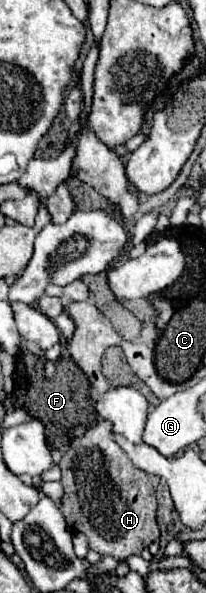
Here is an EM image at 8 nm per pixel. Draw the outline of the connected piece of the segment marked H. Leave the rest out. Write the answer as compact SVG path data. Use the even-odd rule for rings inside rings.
M100 421L94 427L88 427L84 435L72 439L58 465L62 469L60 483L64 487L60 511L72 531L80 531L88 537L90 549L98 551L100 555L110 555L118 561L124 561L130 555L140 555L152 541L160 539L160 527L156 523L156 487L160 485L160 477L152 477L132 465L128 455L112 439L108 421Z

